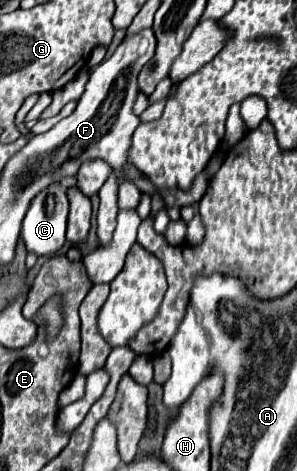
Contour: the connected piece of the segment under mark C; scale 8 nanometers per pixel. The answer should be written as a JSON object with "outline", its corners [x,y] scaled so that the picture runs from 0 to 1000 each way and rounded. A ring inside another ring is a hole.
{"outline":[[[199,389],[145,401],[98,435],[77,465],[77,512],[91,533],[172,546],[219,516],[232,431],[219,401]]]}

